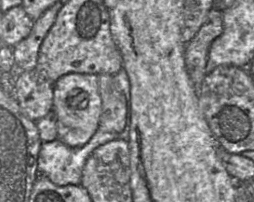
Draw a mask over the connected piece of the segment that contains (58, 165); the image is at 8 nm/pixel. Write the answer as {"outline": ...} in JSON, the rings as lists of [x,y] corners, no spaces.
{"outline":[[[123,68],[113,77],[115,83],[126,98],[127,116],[124,130],[120,133],[111,133],[98,129],[89,142],[79,148],[69,147],[58,139],[50,142],[43,142],[38,155],[38,174],[46,176],[53,184],[57,186],[65,186],[69,184],[80,185],[84,165],[96,148],[116,139],[126,140],[128,142],[131,124],[131,93],[129,78]]]}

